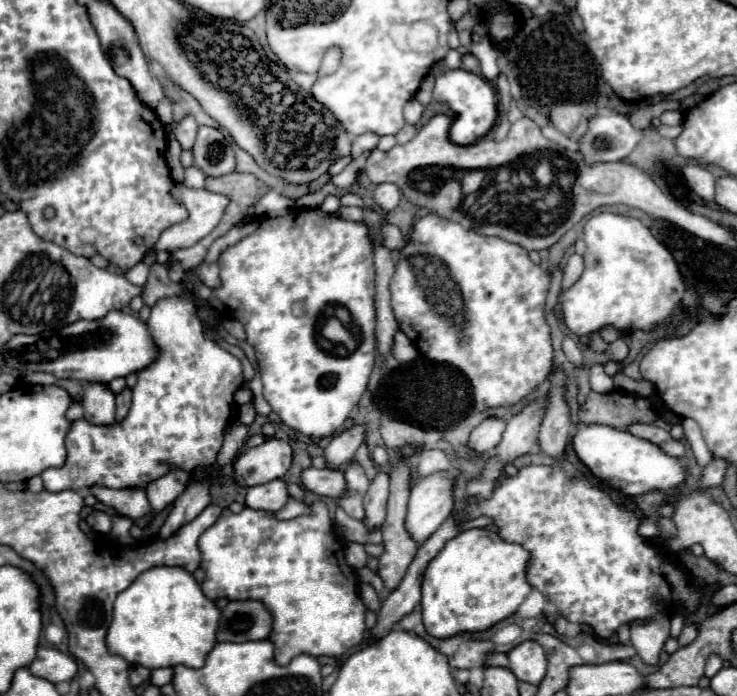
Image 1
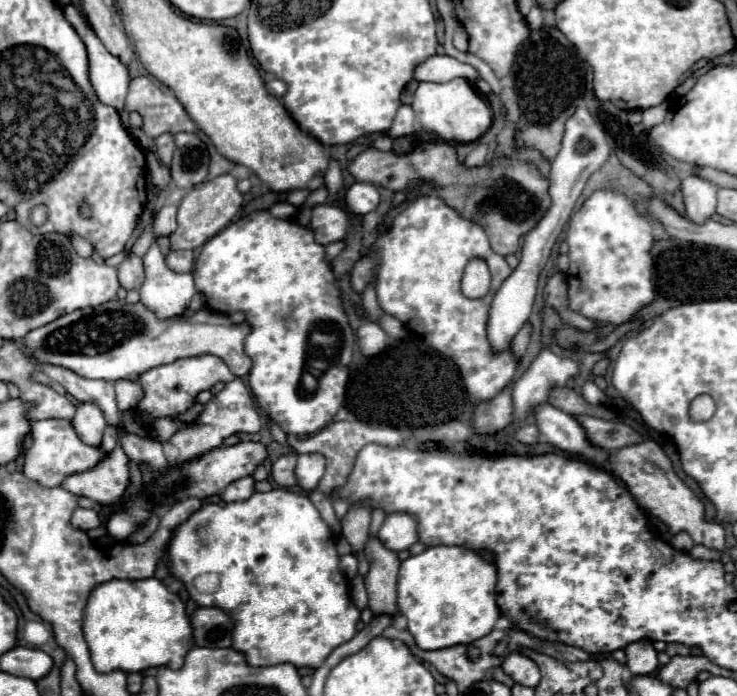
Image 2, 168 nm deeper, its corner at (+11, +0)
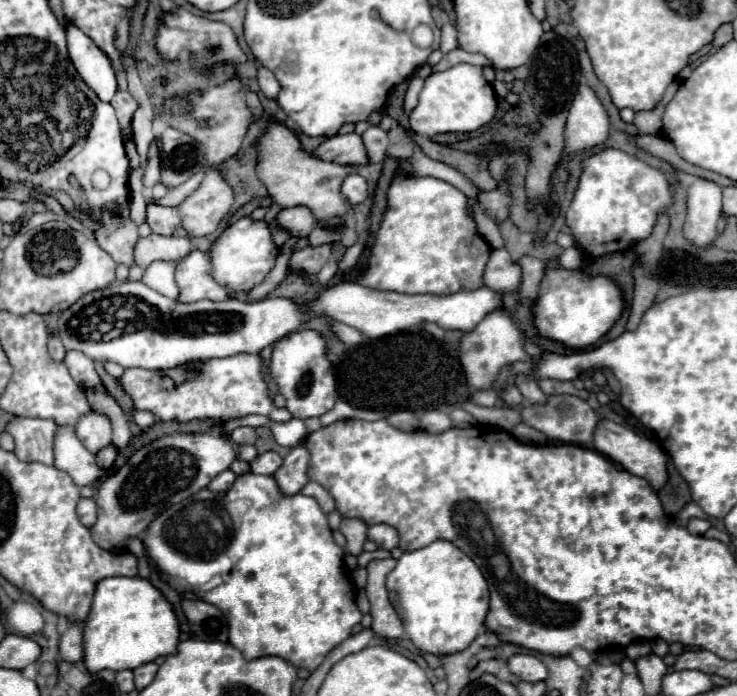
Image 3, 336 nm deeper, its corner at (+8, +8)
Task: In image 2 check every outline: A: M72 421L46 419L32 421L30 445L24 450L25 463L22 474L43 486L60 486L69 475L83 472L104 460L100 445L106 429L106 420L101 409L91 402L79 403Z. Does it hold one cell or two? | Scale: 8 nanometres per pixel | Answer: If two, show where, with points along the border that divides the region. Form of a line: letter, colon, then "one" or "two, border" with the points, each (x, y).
A: two, border (72, 421), (72, 428), (85, 443), (99, 447)

